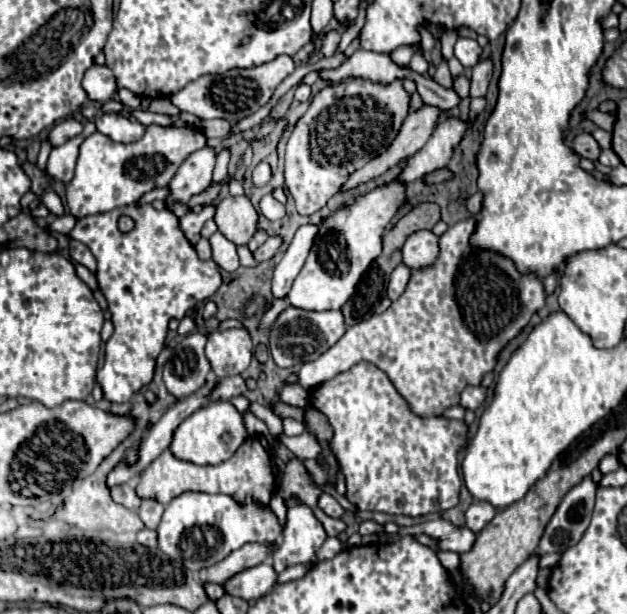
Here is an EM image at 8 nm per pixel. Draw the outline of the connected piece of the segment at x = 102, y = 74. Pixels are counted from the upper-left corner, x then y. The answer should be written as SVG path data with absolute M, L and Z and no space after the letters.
M92 65L82 77L82 89L86 91L88 99L106 103L116 91L116 79L106 65Z

